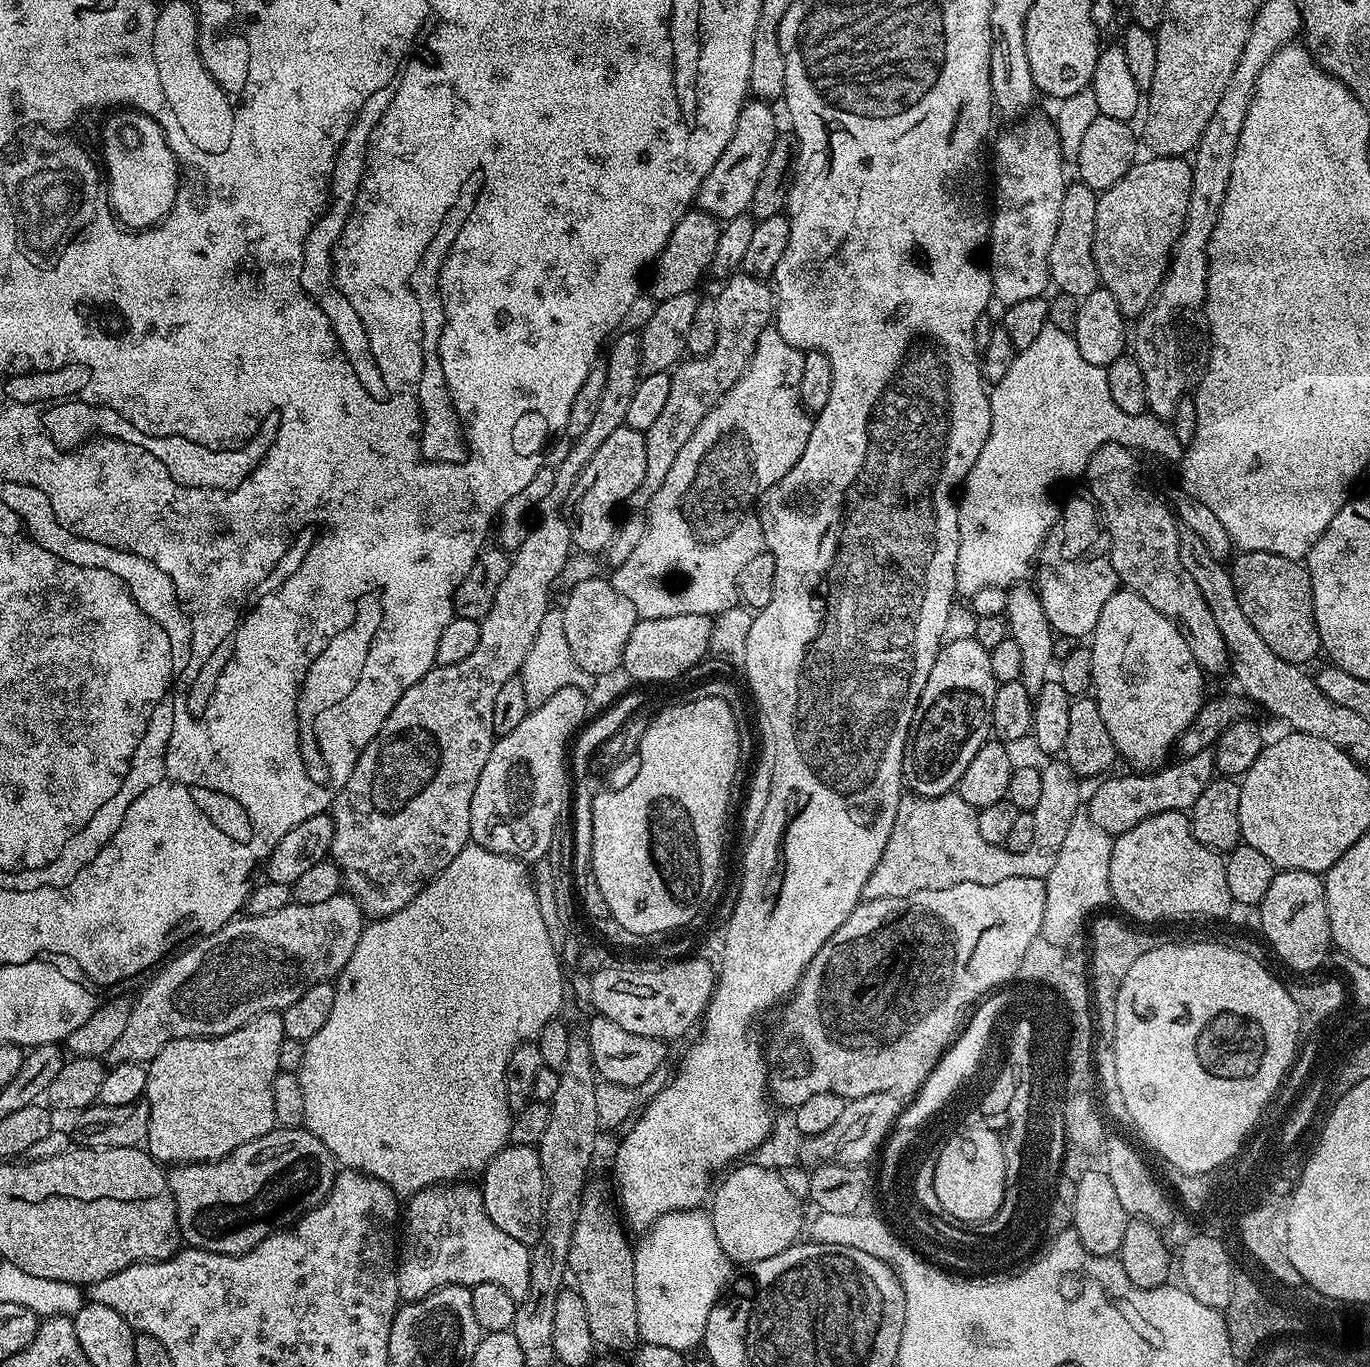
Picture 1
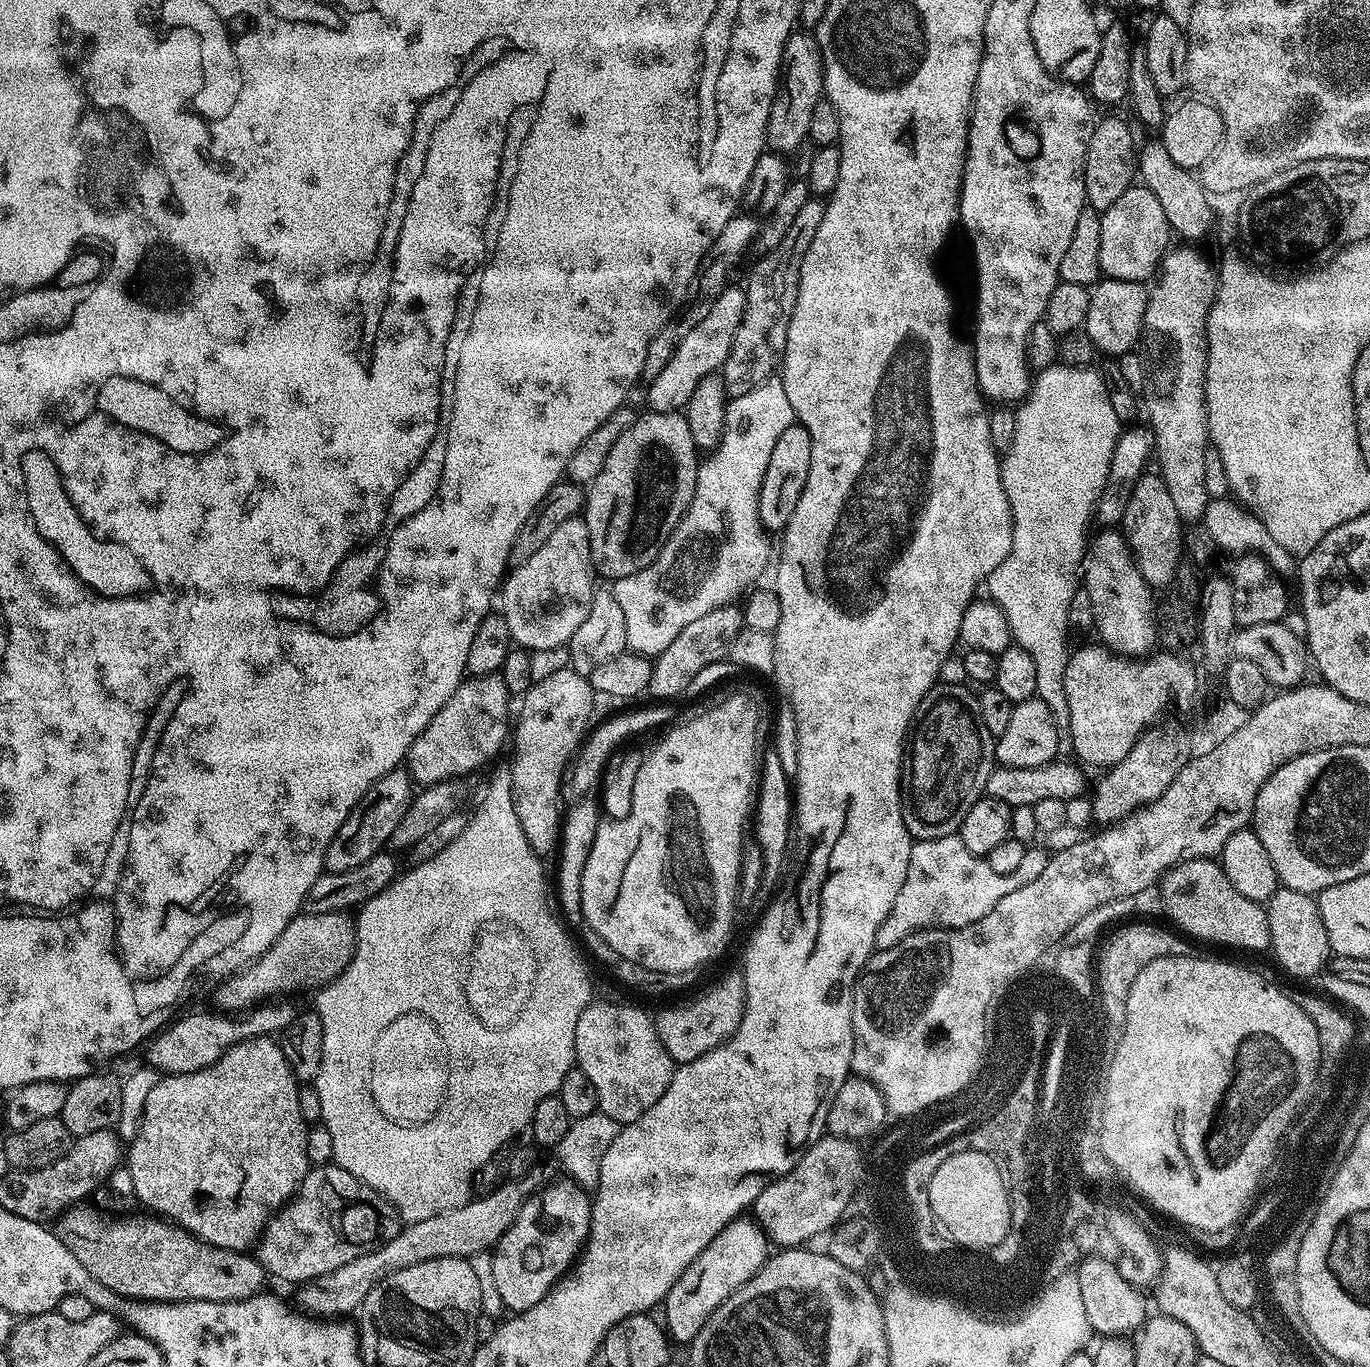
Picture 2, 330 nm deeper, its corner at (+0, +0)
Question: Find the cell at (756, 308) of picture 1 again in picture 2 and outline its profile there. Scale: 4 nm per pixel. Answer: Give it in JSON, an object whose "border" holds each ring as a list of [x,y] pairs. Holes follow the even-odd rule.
{"border":[[[809,198],[806,206],[798,210],[794,217],[794,223],[790,230],[786,230],[786,238],[773,252],[765,252],[759,258],[760,261],[752,268],[748,276],[746,291],[744,293],[744,313],[742,322],[738,326],[738,332],[734,334],[734,342],[730,346],[730,354],[726,358],[722,375],[726,382],[726,390],[729,397],[750,394],[762,382],[766,382],[778,368],[778,362],[783,361],[786,350],[786,330],[790,326],[790,314],[794,314],[794,302],[798,298],[798,282],[800,281],[800,267],[806,250],[810,250],[810,242],[814,242],[814,234],[818,234],[818,225],[822,223],[825,201],[820,198]]]}

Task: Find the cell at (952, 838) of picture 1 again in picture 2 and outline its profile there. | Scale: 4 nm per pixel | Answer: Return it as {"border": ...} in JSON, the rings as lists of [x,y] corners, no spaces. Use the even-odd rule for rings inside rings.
{"border":[[[959,835],[915,841],[910,850],[906,882],[902,882],[902,890],[898,898],[894,898],[894,906],[890,906],[886,922],[878,926],[877,949],[898,946],[902,938],[921,932],[924,928],[972,927],[974,922],[986,918],[986,914],[990,914],[990,910],[994,910],[994,906],[998,906],[1006,894],[1014,894],[1018,886],[1026,886],[1026,882],[1034,882],[1034,878],[1042,874],[1050,856],[1036,847],[1025,851],[1014,874],[994,874],[985,857],[970,854],[970,850],[962,846]]]}

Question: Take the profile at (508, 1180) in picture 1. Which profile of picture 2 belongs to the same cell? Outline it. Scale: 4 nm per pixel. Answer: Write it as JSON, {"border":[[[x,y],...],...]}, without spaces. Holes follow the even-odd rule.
{"border":[[[569,1178],[545,1183],[518,1210],[514,1222],[502,1234],[491,1253],[493,1278],[498,1293],[509,1313],[530,1310],[572,1267],[584,1246],[592,1217],[589,1193]]]}

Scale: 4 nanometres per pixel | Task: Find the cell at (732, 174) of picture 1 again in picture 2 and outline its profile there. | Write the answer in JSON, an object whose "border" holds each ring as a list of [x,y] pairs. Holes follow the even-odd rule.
{"border":[[[796,30],[789,36],[780,59],[780,80],[782,86],[777,87],[776,97],[770,106],[766,144],[773,153],[791,154],[808,140],[808,131],[810,122],[814,118],[814,110],[822,103],[824,94],[824,67],[820,61],[820,48],[816,44],[815,35],[804,30]]]}

